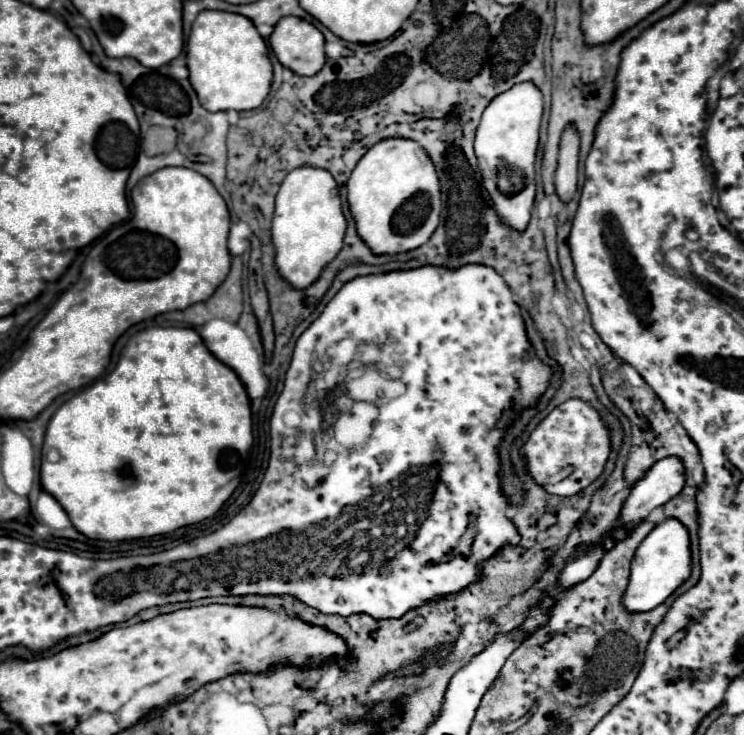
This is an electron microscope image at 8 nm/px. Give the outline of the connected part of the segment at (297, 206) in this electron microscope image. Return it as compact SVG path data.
M301 166L291 170L279 192L271 222L271 240L275 246L275 268L295 288L305 290L321 276L321 270L339 254L343 246L347 220L341 210L339 186L327 170Z

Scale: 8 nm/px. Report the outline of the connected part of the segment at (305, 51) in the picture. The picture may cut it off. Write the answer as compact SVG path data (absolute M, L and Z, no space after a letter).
M297 16L281 18L269 36L269 44L277 60L299 76L315 76L325 64L323 34Z

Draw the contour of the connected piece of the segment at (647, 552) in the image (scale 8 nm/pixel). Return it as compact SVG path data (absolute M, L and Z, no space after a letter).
M673 518L657 524L651 534L639 544L633 562L629 584L621 596L621 604L627 612L649 612L667 596L671 596L687 578L691 576L691 550L689 550L689 534L685 526L679 526Z

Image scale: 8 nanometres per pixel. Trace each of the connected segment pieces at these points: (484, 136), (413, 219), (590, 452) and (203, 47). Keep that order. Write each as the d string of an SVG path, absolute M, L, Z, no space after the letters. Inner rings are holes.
M521 82L491 100L481 116L475 134L475 156L483 176L483 186L491 196L501 224L523 232L531 218L535 198L535 152L539 142L539 124L543 114L543 96L531 82Z
M411 140L377 142L355 166L347 182L347 202L359 238L373 254L401 254L423 246L439 224L441 188L429 154Z
M577 398L553 408L519 448L521 456L525 458L527 474L535 480L535 484L561 498L579 494L593 480L597 480L609 458L609 450L609 430L605 428L601 416L595 408Z
M203 10L195 18L187 40L187 68L191 86L209 112L259 108L273 80L267 44L253 22L247 16L221 10Z

